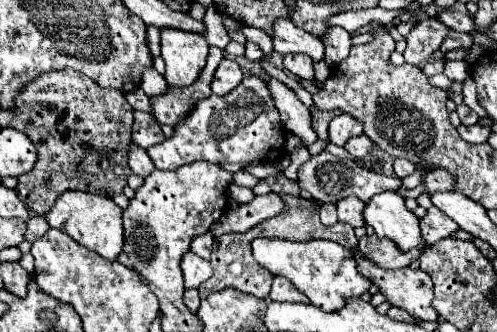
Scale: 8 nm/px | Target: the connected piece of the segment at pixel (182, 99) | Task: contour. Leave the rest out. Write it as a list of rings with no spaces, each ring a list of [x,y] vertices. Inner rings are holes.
[[[209,46],[209,56],[207,56],[207,66],[201,70],[199,78],[187,86],[187,88],[173,88],[167,86],[165,94],[153,96],[151,98],[151,108],[153,108],[153,116],[159,124],[169,124],[175,126],[183,114],[187,114],[187,110],[191,110],[191,106],[195,106],[195,102],[207,98],[211,94],[211,80],[213,74],[219,66],[223,58],[223,52],[217,46]]]

